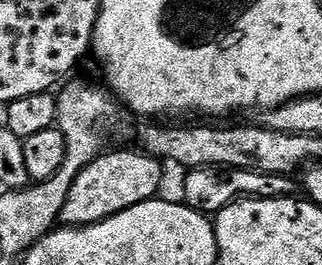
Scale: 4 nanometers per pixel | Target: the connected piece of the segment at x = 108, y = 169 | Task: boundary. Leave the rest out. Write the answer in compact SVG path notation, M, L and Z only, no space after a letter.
M139 149L110 151L101 153L93 163L86 165L86 169L78 173L74 185L70 185L70 197L66 197L59 218L63 226L89 227L161 194L160 186L164 183L166 170L161 160L145 155Z

